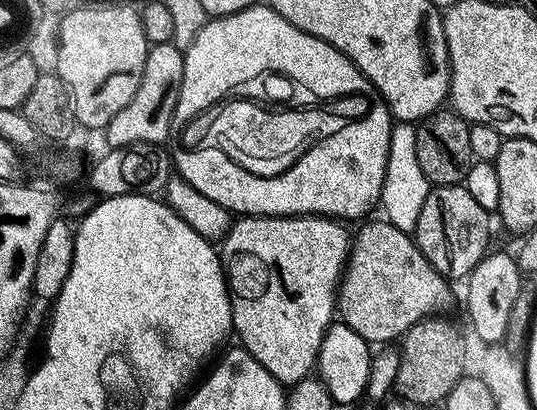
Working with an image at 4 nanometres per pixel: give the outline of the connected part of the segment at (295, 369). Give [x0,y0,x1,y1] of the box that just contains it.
[219,215,351,387]

